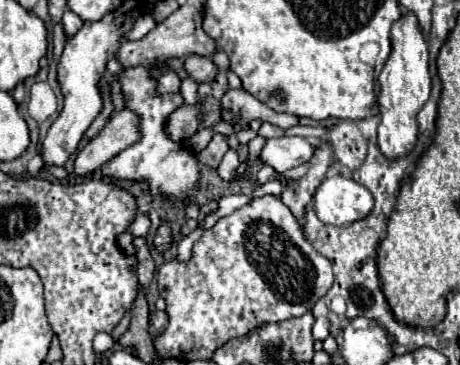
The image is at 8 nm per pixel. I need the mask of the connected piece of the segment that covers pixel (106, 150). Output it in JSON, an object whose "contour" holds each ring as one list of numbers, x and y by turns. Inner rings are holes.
{"contour":[[126,108,120,110,102,128,102,132,96,138,92,138,82,152,78,152,74,160,74,174,76,176,94,174,104,162,114,158,126,146,132,146,138,138,140,138,138,116]]}

